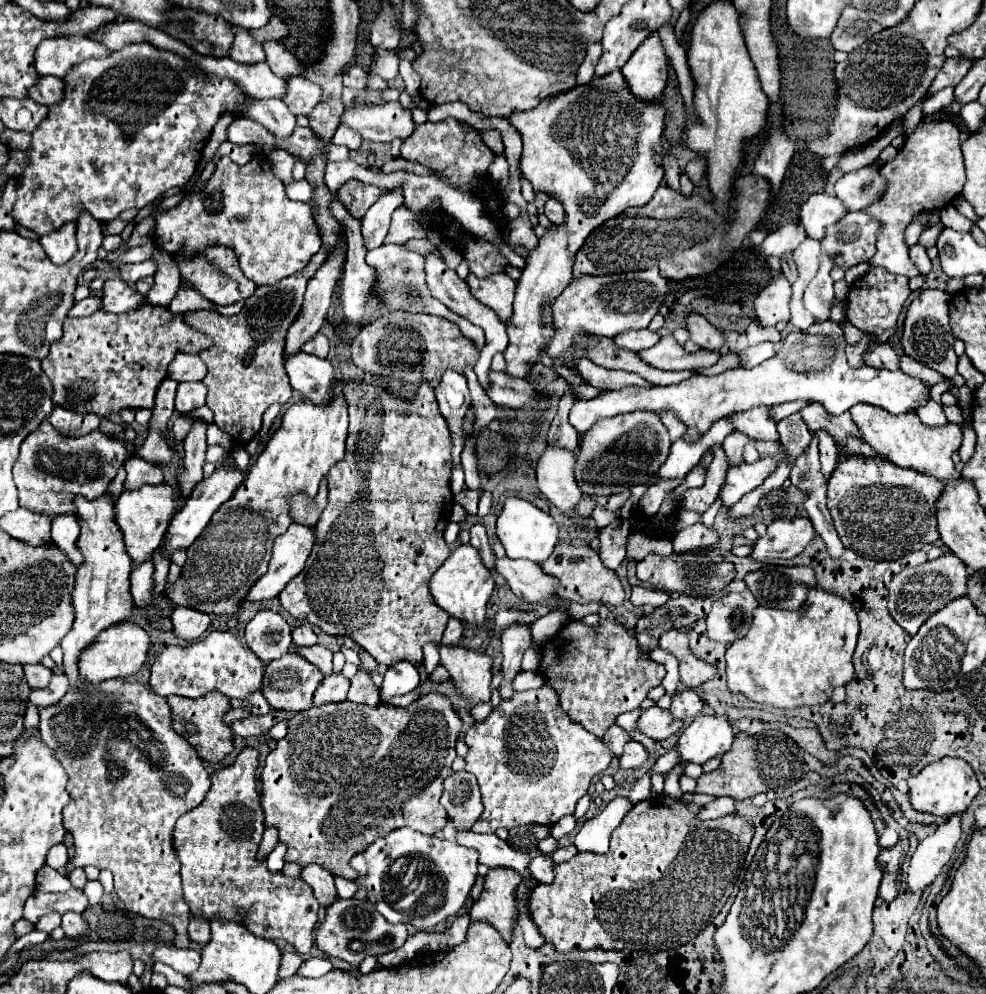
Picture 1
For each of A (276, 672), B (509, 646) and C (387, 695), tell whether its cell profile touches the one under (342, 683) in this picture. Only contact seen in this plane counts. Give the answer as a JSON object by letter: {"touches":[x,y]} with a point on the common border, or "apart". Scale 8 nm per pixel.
{"A":{"touches":[315,690]},"B":"apart","C":"apart"}

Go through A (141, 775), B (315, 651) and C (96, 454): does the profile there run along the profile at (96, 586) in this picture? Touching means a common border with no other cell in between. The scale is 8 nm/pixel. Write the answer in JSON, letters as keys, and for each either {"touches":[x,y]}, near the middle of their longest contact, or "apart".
{"A":{"touches":[78,688]},"B":"apart","C":{"touches":[85,498]}}

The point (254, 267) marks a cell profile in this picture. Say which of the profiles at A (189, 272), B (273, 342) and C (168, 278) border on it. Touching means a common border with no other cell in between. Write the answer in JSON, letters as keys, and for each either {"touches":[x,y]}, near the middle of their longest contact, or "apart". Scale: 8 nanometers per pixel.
{"A":{"touches":[231,250]},"B":{"touches":[291,274]},"C":{"touches":[165,252]}}

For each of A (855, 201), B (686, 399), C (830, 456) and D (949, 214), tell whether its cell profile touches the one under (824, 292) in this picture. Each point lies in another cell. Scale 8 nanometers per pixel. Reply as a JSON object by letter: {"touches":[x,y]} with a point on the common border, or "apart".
{"A":"apart","B":{"touches":[822,322]},"C":"apart","D":"apart"}

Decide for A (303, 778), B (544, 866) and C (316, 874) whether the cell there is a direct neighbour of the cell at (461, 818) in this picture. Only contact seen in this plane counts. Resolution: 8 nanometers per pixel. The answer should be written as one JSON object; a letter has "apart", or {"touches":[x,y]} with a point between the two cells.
{"A":{"touches":[441,795]},"B":"apart","C":"apart"}

